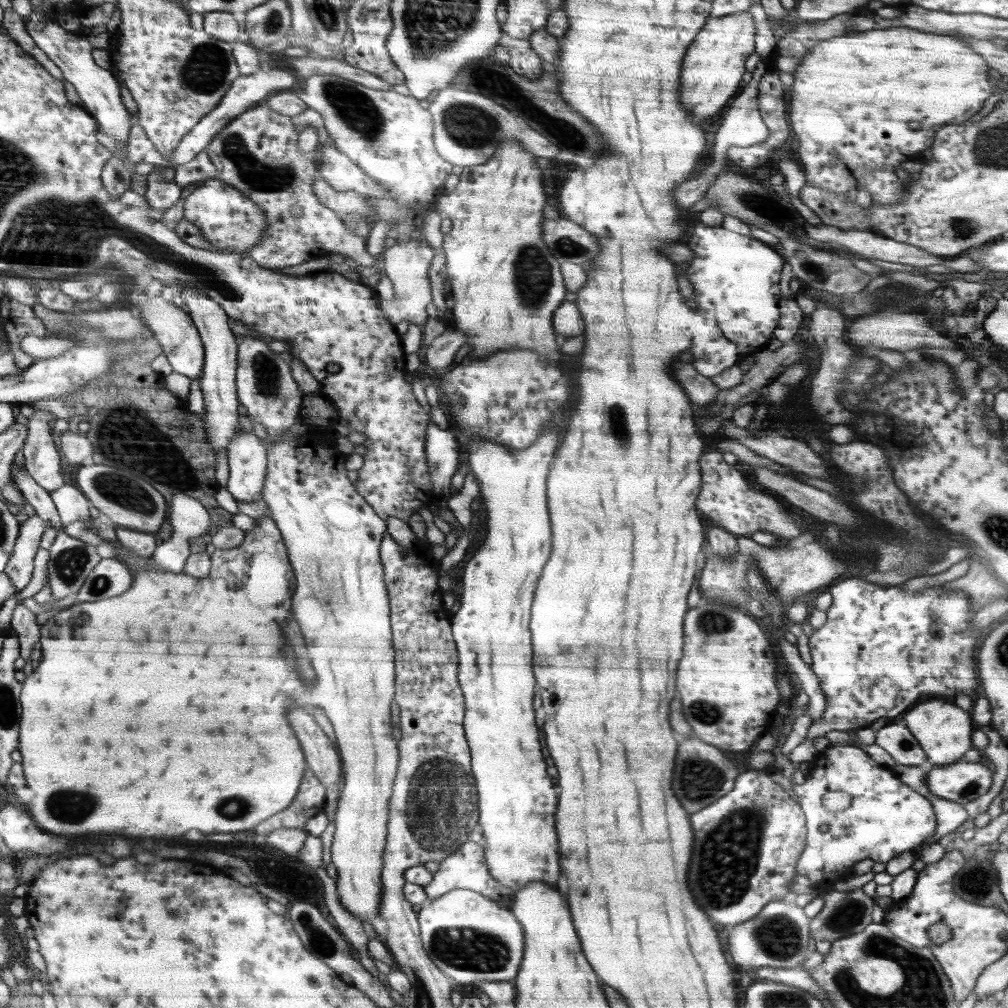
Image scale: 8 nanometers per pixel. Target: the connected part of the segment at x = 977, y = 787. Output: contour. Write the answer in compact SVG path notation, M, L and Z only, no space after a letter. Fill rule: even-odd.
M959 761L932 768L926 776L934 795L965 805L984 796L992 786L992 770L979 762Z

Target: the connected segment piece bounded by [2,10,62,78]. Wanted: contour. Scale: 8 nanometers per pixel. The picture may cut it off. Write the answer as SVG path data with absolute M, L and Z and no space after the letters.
M5 10L5 12L2 29L10 33L14 37L14 40L24 47L26 52L36 57L56 78L62 78L62 74L56 72L56 70L60 70L61 68L58 68L58 65L48 56L48 53L38 46L36 39L28 30L28 25L25 24L24 17L20 16L16 11L10 12L10 10Z

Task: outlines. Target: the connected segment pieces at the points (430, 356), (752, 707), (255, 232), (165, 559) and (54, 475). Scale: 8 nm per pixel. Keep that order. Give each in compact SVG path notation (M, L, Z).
M445 330L440 336L434 338L434 341L427 346L424 360L432 368L449 367L456 352L460 347L468 343L468 338L460 330Z
M701 595L696 607L687 613L684 632L688 632L688 644L684 644L684 660L680 660L680 672L676 672L676 684L680 684L680 700L684 718L706 744L724 750L749 750L750 746L772 726L772 712L780 702L778 682L774 682L774 652L762 628L745 610Z
M208 179L190 187L185 205L185 217L202 227L206 239L220 247L222 253L247 253L260 241L264 229L268 228L268 218L263 216L259 207L232 184L222 180Z
M180 494L172 506L172 538L157 548L153 560L164 569L184 573L192 556L192 539L210 531L212 516L210 510L200 500Z
M35 408L34 415L29 418L30 434L23 448L28 472L50 492L67 483L63 474L67 461L62 460L54 440L53 424L58 418L50 409Z

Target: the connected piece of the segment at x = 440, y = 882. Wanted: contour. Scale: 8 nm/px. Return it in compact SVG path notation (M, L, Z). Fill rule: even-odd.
M474 841L464 843L458 852L454 852L452 856L447 856L447 858L440 860L438 863L439 868L433 875L433 879L426 886L423 886L430 901L441 899L448 892L455 891L456 889L478 892L483 894L483 896L490 897L492 900L500 900L503 896L512 894L507 886L500 884L498 880L492 877L487 864L486 852L484 852L482 846L478 846L478 843Z

